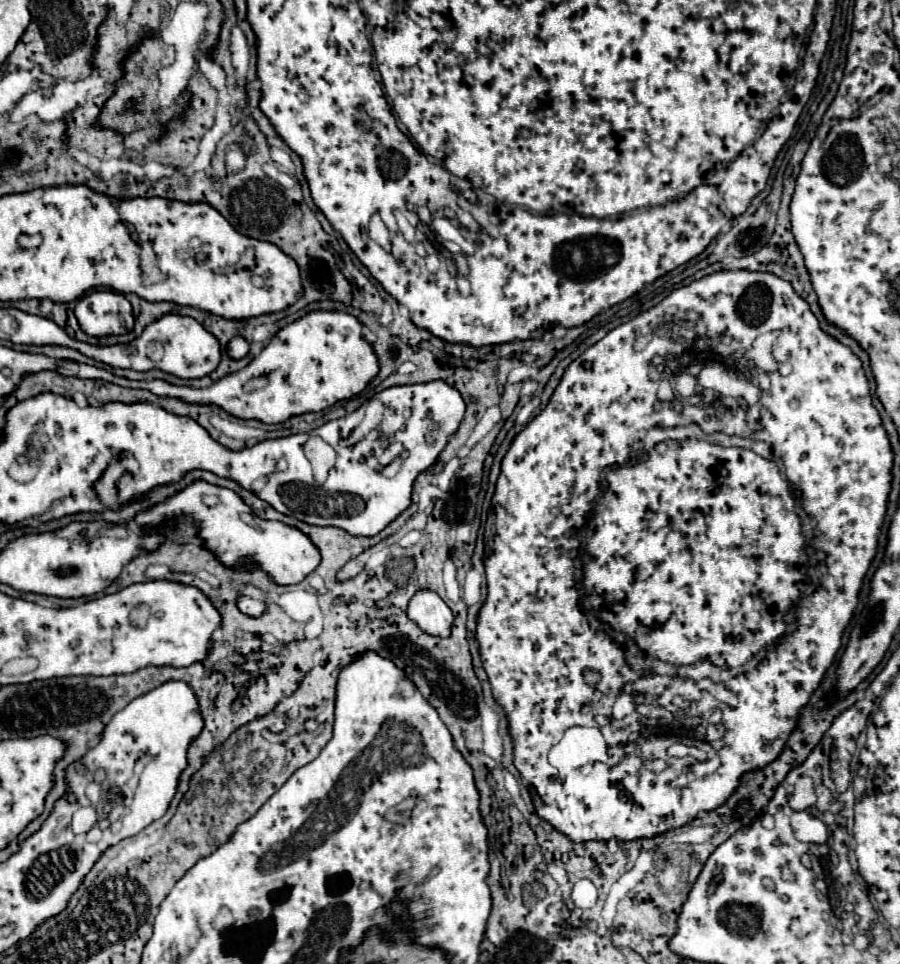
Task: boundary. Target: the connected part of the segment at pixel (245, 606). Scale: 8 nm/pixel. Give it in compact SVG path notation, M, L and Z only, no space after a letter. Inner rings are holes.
M240 596L238 598L238 608L248 614L248 616L260 616L266 608L266 600L256 600L250 596Z

